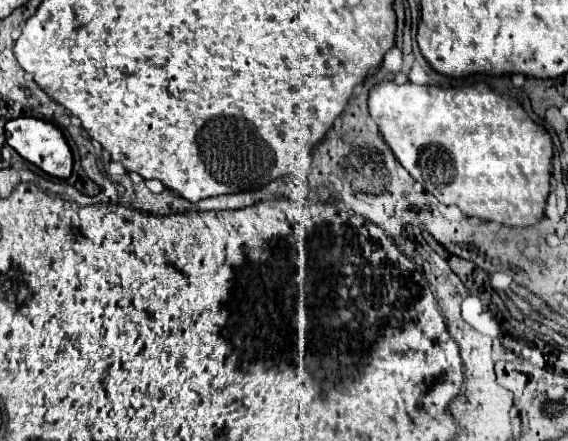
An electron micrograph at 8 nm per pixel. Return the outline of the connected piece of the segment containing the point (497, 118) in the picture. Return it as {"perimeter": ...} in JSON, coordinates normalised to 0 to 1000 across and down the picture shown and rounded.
{"perimeter":[[[680,184],[651,206],[651,261],[665,279],[683,333],[708,379],[782,465],[803,465],[824,492],[873,501],[884,510],[940,510],[958,492],[972,401],[972,311],[944,283],[926,252],[859,202],[852,188],[824,197],[697,193]]]}

